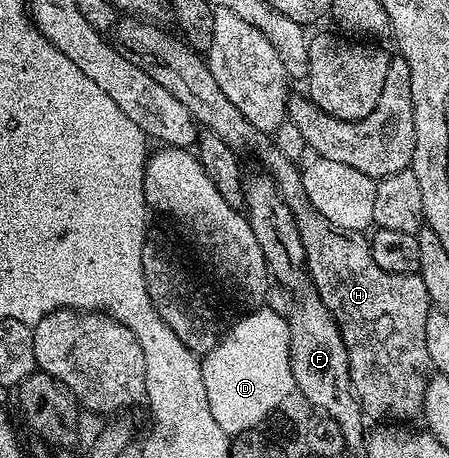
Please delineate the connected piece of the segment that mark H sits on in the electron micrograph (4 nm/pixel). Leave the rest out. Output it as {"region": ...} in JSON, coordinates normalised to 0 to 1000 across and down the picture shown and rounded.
{"region":[[[274,35],[256,50],[252,98],[261,114],[269,114],[269,122],[278,122],[278,131],[305,140],[305,148],[314,148],[323,166],[341,166],[341,175],[350,175],[359,192],[385,201],[385,210],[394,210],[394,218],[403,218],[403,227],[421,236],[421,245],[452,284],[470,284],[483,297],[492,297],[492,306],[501,306],[501,314],[510,314],[510,323],[526,336],[535,341],[561,336],[586,360],[579,365],[601,380],[635,445],[644,445],[653,463],[661,507],[670,507],[670,533],[679,533],[684,596],[693,600],[693,620],[715,646],[724,672],[733,672],[759,725],[759,742],[768,742],[768,769],[777,777],[777,821],[791,862],[800,869],[800,884],[808,889],[811,906],[820,915],[844,913],[835,917],[860,917],[871,926],[906,926],[915,921],[913,913],[931,915],[942,900],[947,847],[955,832],[951,808],[962,806],[955,760],[947,760],[947,703],[960,688],[964,662],[955,638],[947,638],[947,620],[938,603],[857,594],[857,585],[846,585],[840,568],[831,568],[826,522],[811,504],[759,498],[724,480],[715,463],[699,459],[693,439],[679,428],[668,365],[635,341],[626,341],[606,295],[563,279],[563,271],[555,271],[555,262],[537,253],[537,242],[514,225],[510,210],[492,201],[492,183],[474,175],[474,157],[465,157],[459,133],[428,109],[405,81],[383,74],[370,74],[343,46],[321,44],[307,35]]]}

